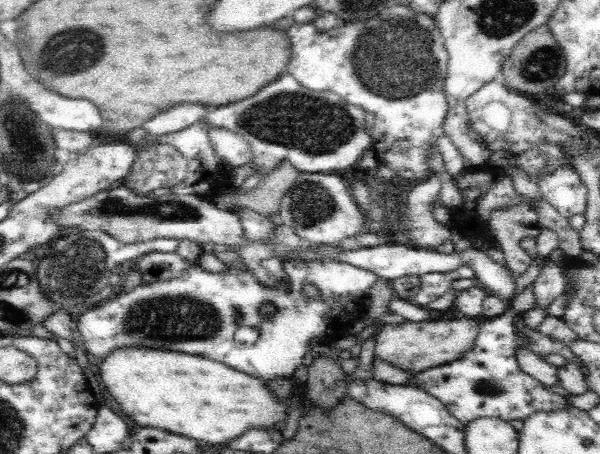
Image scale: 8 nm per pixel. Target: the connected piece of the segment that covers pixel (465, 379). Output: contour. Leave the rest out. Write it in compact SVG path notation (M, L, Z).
M530 283L515 296L515 300L507 306L502 315L481 321L477 346L464 359L419 371L403 370L405 378L408 378L404 380L403 386L420 389L426 395L436 397L452 416L462 423L481 416L494 417L506 422L524 422L538 412L550 414L573 408L569 399L552 392L550 387L544 386L540 380L524 372L518 363L517 355L521 347L515 322L518 316L537 305L534 283Z

